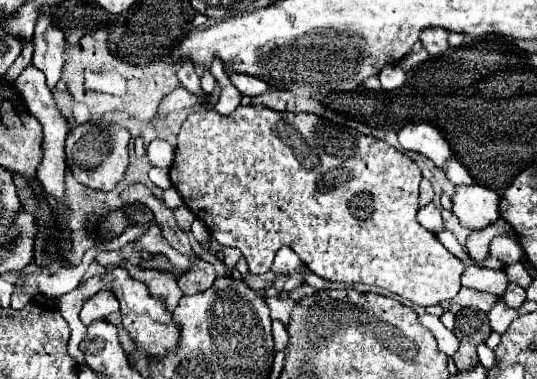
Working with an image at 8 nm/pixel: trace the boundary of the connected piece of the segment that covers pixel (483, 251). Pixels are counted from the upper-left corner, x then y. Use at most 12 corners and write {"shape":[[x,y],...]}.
{"shape":[[502,218],[471,231],[467,253],[475,261],[489,257],[491,239],[511,226]]}

